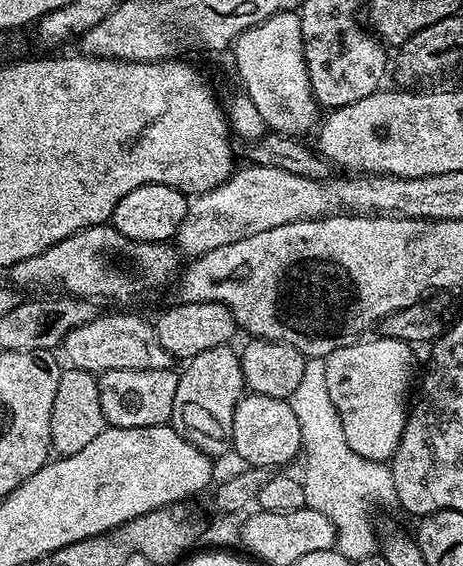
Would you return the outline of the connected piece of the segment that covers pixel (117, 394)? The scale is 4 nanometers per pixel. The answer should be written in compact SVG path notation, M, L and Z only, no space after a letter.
M173 369L104 372L96 378L98 403L110 426L129 430L164 426L172 416L172 400L176 400L177 383L178 374Z

